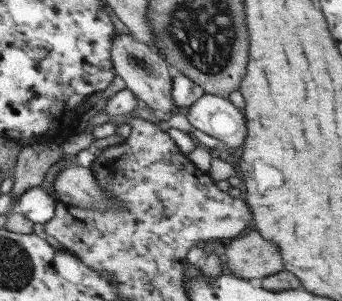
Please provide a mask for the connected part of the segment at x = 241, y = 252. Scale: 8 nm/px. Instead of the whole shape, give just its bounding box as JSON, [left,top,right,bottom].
[225,228,284,282]

